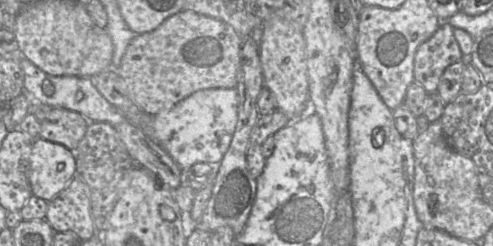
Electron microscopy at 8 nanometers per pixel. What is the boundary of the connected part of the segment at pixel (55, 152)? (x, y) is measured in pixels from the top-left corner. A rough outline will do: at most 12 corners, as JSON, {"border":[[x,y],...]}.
{"border":[[39,137],[33,196],[49,202],[75,175],[73,151]]}

